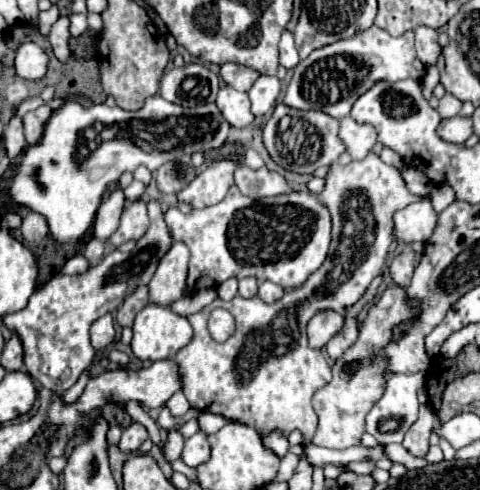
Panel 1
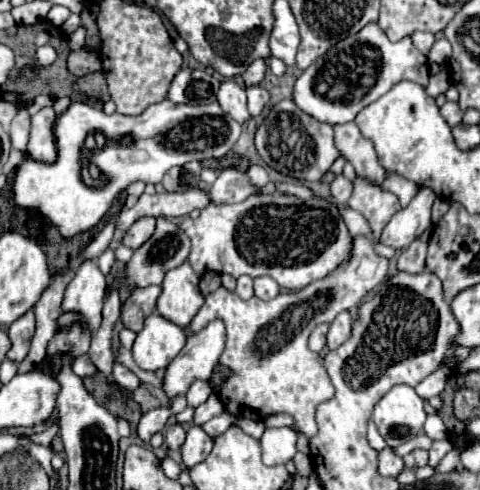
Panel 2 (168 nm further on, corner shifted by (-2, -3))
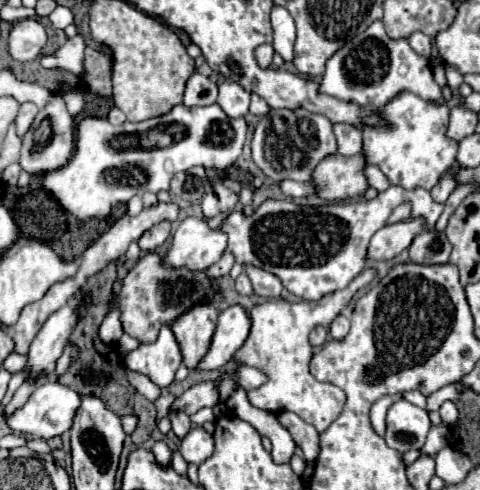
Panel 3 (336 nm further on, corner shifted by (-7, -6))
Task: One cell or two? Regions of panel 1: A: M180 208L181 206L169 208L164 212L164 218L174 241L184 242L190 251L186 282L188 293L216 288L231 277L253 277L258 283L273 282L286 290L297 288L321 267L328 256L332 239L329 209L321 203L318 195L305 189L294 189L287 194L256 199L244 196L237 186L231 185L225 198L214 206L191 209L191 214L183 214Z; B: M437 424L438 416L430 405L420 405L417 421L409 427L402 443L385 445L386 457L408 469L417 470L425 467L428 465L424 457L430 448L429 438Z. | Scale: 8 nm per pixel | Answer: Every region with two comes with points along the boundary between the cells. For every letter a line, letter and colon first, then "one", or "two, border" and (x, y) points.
A: one
B: two, border (402, 443), (412, 455), (423, 457)

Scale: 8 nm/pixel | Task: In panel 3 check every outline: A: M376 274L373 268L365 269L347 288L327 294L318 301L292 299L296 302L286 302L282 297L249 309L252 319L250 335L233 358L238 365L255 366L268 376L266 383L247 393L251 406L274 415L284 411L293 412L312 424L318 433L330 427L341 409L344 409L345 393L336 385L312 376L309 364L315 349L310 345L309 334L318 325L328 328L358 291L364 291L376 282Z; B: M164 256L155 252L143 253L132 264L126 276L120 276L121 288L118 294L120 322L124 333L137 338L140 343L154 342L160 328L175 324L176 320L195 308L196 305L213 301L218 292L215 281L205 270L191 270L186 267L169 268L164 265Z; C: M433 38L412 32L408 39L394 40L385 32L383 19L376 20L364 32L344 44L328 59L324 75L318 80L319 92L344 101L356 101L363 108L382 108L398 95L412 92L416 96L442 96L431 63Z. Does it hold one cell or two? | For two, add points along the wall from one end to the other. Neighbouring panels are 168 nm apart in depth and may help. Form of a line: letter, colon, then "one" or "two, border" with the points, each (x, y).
A: one
B: one
C: two, border (407, 39), (409, 46), (414, 51), (428, 57)

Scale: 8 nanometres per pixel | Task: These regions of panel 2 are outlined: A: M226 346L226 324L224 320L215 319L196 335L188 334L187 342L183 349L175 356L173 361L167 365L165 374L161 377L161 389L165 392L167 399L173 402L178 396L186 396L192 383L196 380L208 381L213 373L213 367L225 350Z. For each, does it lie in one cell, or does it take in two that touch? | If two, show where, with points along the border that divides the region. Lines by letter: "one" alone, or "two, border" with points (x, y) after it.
A: one

